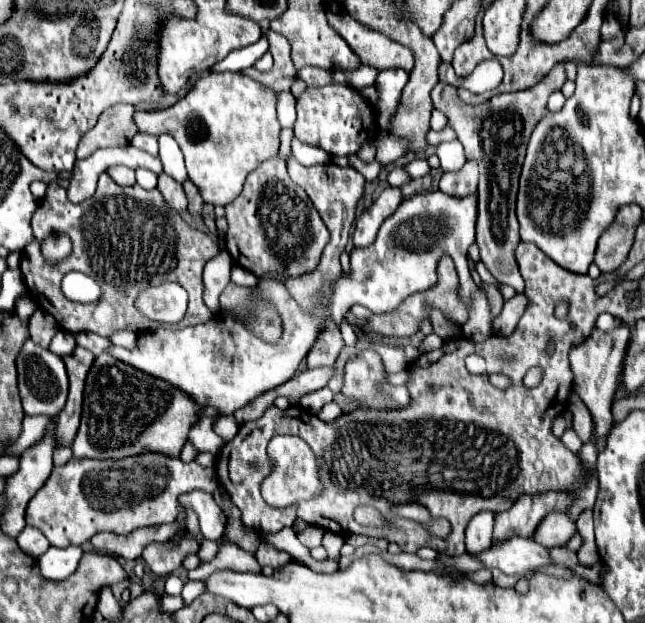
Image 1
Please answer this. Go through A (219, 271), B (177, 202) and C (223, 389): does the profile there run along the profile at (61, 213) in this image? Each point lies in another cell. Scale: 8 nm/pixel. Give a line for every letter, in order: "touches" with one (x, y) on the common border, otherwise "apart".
A: touches (202, 283)
B: touches (166, 203)
C: touches (192, 325)

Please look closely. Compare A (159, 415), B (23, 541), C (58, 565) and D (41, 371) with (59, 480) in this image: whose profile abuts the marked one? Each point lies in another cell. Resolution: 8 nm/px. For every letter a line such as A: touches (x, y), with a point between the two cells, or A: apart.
A: touches (126, 457)
B: touches (41, 531)
C: touches (66, 545)
D: apart

